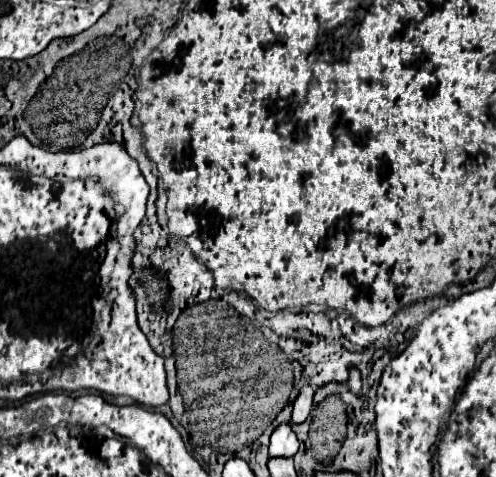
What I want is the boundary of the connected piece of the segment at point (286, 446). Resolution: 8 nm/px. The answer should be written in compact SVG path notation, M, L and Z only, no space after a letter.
M278 426L270 436L270 458L294 458L298 452L298 438L290 426Z

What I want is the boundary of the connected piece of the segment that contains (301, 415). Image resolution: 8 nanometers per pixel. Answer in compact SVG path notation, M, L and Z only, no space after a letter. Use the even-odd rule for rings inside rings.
M304 386L302 392L298 394L298 398L294 400L294 412L292 412L292 422L294 424L302 424L308 420L310 412L312 412L312 400L314 400L314 390L310 386Z

